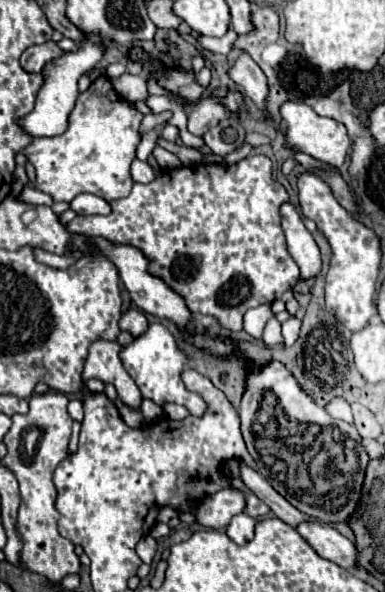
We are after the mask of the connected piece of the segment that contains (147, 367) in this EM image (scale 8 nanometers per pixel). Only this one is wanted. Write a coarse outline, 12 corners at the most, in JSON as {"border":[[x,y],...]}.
{"border":[[164,324],[122,346],[120,360],[146,400],[206,412],[186,390],[188,354]]}

